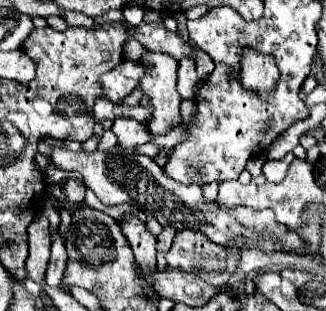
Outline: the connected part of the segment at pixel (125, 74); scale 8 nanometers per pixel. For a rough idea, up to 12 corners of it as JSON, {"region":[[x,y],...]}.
{"region":[[121,61],[101,75],[105,99],[121,101],[143,77],[137,61]]}

